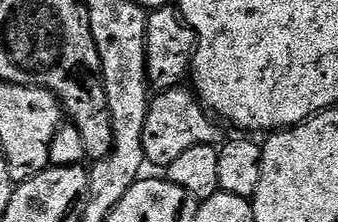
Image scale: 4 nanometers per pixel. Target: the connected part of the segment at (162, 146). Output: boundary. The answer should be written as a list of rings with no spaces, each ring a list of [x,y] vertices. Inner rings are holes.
[[[192,88],[162,89],[150,100],[147,123],[143,123],[145,160],[150,166],[164,167],[170,165],[178,155],[183,155],[183,151],[196,145],[220,146],[223,141],[220,127],[209,110],[198,101]]]

